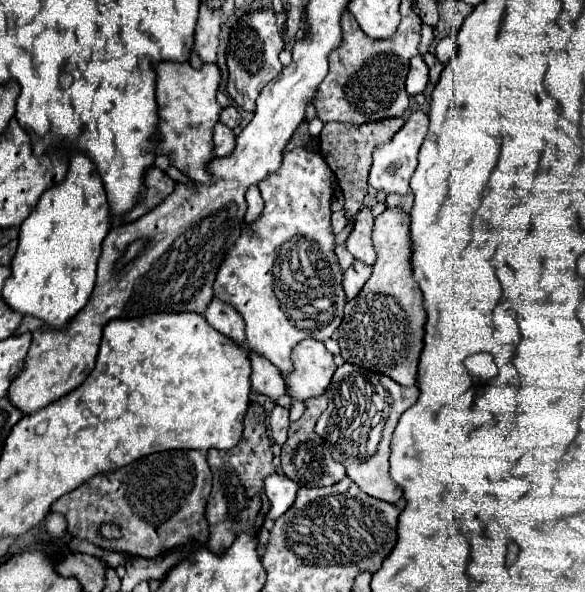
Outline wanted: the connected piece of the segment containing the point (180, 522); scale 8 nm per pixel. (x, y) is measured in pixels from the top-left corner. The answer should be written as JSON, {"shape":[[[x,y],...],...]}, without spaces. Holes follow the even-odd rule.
{"shape":[[[169,450],[169,452],[157,452],[145,458],[139,458],[111,474],[99,474],[91,478],[87,484],[79,486],[77,490],[69,492],[67,496],[59,498],[51,512],[59,512],[67,518],[71,536],[79,540],[89,540],[95,546],[109,550],[109,552],[123,552],[129,556],[139,556],[139,558],[157,558],[165,554],[167,550],[175,546],[183,546],[191,540],[197,542],[207,542],[209,540],[209,526],[205,518],[205,504],[211,492],[211,472],[209,464],[205,460],[205,452],[201,450]],[[111,522],[117,524],[123,532],[123,538],[119,542],[109,542],[99,536],[99,526]]]}

